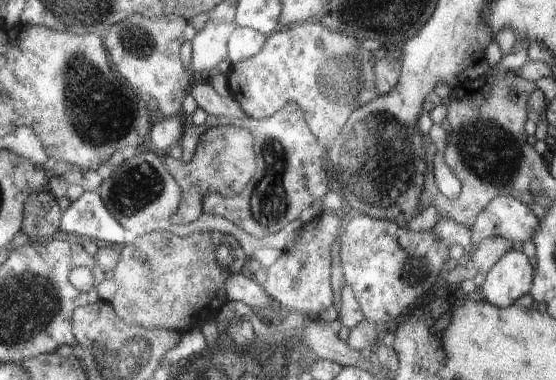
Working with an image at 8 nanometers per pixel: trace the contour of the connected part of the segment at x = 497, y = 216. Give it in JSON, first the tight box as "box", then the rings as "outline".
{"box":[470,196,538,244],"outline":[[[510,196],[491,199],[470,227],[470,244],[492,236],[509,239],[513,243],[530,241],[538,225],[537,217],[524,203]]]}

